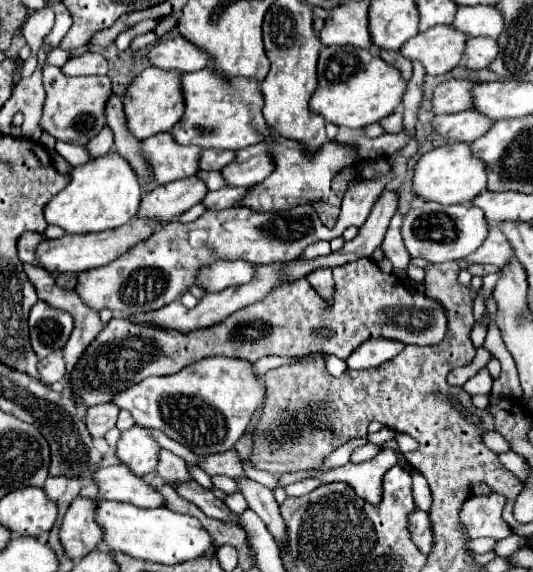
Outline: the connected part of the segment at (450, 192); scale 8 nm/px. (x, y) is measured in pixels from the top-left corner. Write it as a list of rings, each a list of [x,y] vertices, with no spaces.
[[[449,142],[423,154],[415,164],[413,192],[427,202],[465,204],[481,194],[481,190],[485,190],[485,166],[481,166],[481,162],[469,154],[469,144]]]

